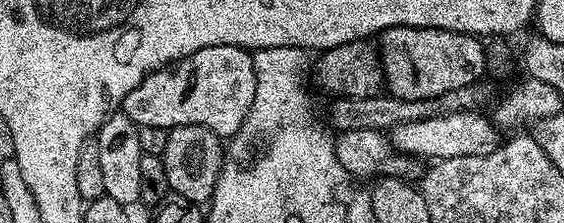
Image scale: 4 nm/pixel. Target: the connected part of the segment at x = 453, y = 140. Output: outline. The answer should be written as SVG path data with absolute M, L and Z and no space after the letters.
M481 112L436 114L432 118L405 121L395 125L390 131L390 142L399 153L416 159L430 157L431 162L467 157L468 155L488 155L495 153L500 146L499 126L488 116L481 117Z

